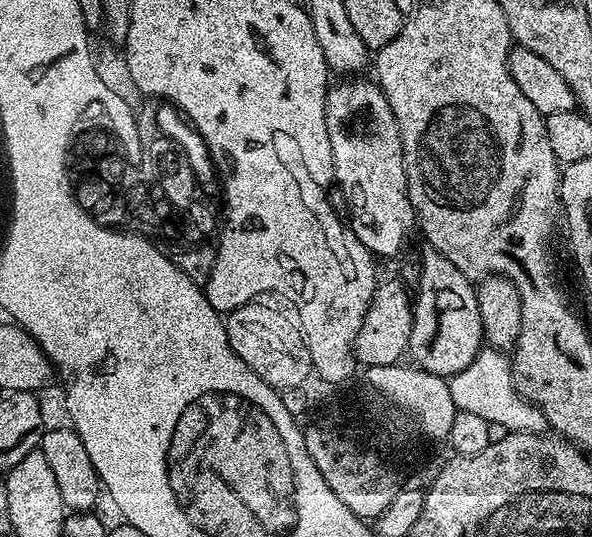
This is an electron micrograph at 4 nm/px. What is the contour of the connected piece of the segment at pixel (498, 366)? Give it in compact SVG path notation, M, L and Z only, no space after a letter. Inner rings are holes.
M485 347L473 363L448 380L458 412L478 415L487 423L500 423L514 433L542 433L548 430L545 415L539 408L525 400L512 382L510 358L502 351Z

